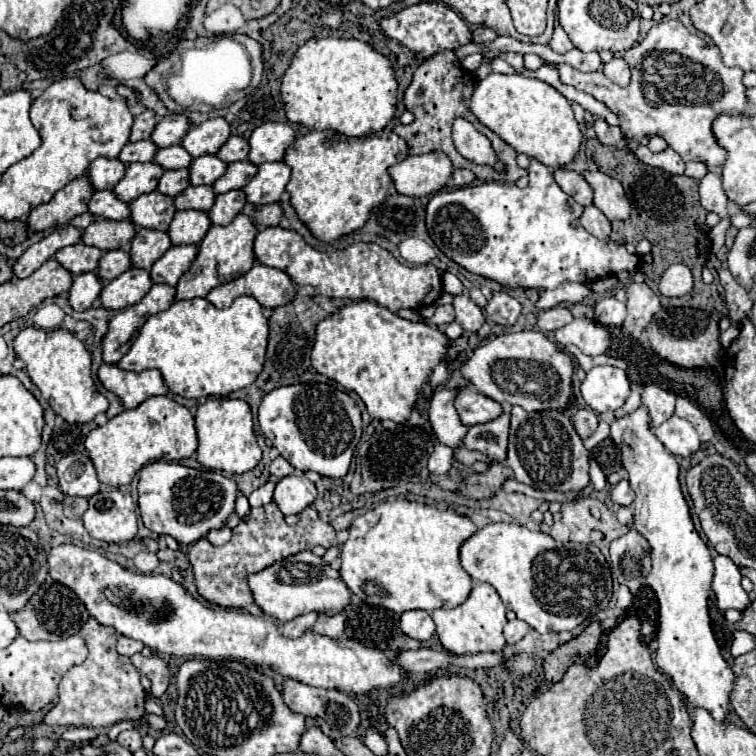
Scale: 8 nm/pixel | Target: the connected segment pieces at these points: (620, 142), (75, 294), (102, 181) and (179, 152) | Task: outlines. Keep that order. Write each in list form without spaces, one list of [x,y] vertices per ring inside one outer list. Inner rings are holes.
[[[598,118],[594,122],[594,130],[596,130],[596,138],[602,144],[612,144],[612,146],[616,146],[620,150],[630,150],[628,140],[626,140],[624,132],[620,130],[620,126],[610,126],[610,124],[606,124],[606,120]]]
[[[84,272],[74,276],[74,284],[70,288],[70,304],[74,310],[88,310],[100,298],[102,280],[96,272]]]
[[[100,156],[90,164],[88,176],[92,180],[94,190],[112,190],[114,184],[118,184],[118,180],[122,180],[124,170],[126,170],[126,164],[122,164],[122,160],[118,160],[118,158],[110,160],[106,156]]]
[[[178,144],[178,146],[160,148],[158,154],[154,156],[154,162],[164,166],[166,170],[178,170],[178,168],[188,168],[192,164],[192,156]]]

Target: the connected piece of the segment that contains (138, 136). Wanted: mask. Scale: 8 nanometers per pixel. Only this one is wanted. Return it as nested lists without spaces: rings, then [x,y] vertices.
[[[144,110],[142,114],[138,114],[134,118],[130,142],[138,142],[138,140],[144,140],[144,138],[150,138],[154,128],[156,128],[156,114],[154,114],[154,110]]]

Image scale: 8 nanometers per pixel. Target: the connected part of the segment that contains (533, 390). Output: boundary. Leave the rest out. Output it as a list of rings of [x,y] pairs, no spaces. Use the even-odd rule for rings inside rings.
[[[538,330],[502,334],[476,348],[462,366],[462,376],[478,392],[500,404],[518,404],[528,412],[558,410],[566,412],[572,396],[574,358],[564,352],[552,338]]]

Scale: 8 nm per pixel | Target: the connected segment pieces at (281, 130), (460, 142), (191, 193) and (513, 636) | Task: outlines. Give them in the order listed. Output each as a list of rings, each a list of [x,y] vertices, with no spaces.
[[[266,122],[258,126],[250,136],[250,156],[248,160],[256,166],[264,162],[282,160],[290,144],[294,144],[296,134],[290,124],[280,122]]]
[[[464,118],[454,120],[454,132],[452,134],[454,134],[456,150],[464,158],[468,158],[476,164],[490,164],[492,168],[502,170],[502,164],[500,164],[498,156],[494,154],[490,140],[486,136],[482,136],[468,120],[464,120]]]
[[[188,186],[174,200],[178,210],[210,210],[216,194],[210,186]]]
[[[508,620],[508,624],[504,626],[504,636],[506,636],[506,642],[508,644],[516,644],[518,640],[524,638],[524,634],[530,630],[530,626],[524,622],[524,620]]]

